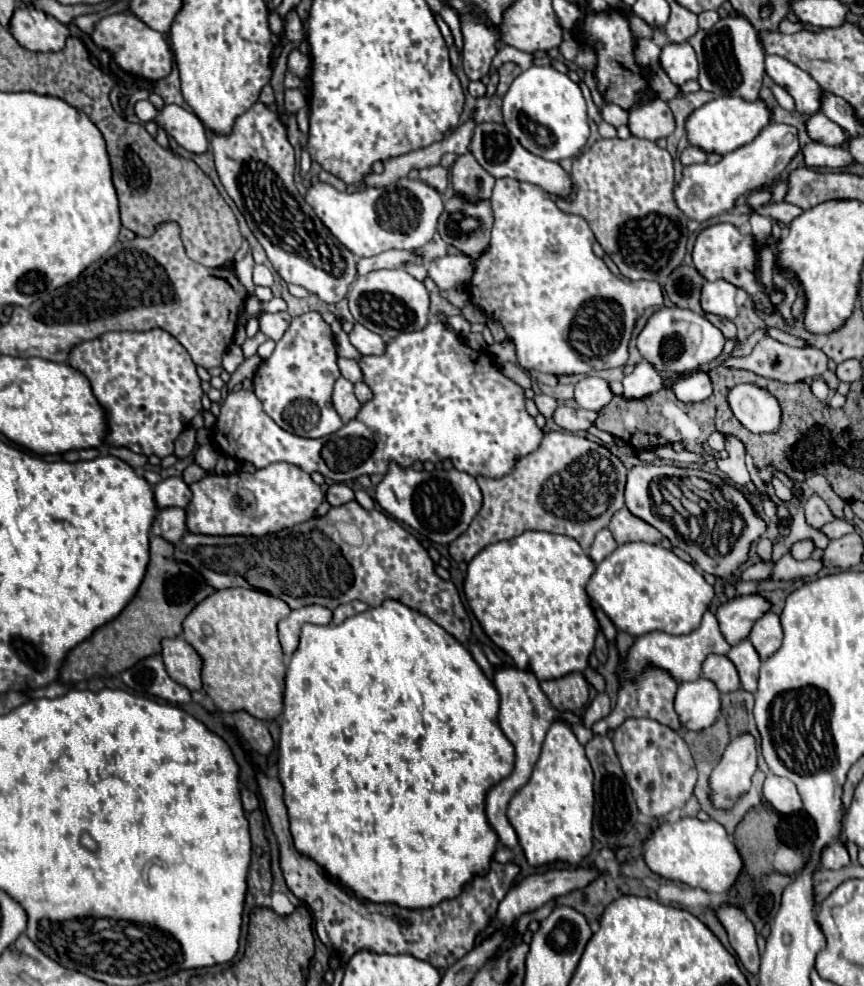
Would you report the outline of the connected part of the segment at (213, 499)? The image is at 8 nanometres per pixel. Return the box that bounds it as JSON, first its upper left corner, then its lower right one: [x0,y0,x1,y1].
[186,463,324,535]

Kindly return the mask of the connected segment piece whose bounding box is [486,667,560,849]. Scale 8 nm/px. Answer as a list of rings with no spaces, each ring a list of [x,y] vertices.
[[[494,667],[494,669],[496,669],[494,685],[496,685],[496,691],[500,693],[498,721],[500,721],[500,729],[504,731],[504,735],[510,739],[510,743],[516,749],[516,765],[514,765],[514,771],[506,779],[502,779],[496,787],[492,787],[488,791],[486,815],[488,815],[492,829],[498,833],[500,843],[504,843],[510,849],[518,849],[518,837],[506,817],[506,807],[508,807],[508,801],[512,799],[512,795],[528,783],[532,767],[540,757],[540,747],[546,737],[546,731],[550,729],[552,721],[556,721],[560,717],[560,711],[552,709],[552,703],[548,701],[548,697],[544,697],[540,683],[530,669],[516,669],[516,667]]]

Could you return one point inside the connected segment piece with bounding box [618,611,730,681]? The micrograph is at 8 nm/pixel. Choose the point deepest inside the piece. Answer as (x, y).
(682, 656)

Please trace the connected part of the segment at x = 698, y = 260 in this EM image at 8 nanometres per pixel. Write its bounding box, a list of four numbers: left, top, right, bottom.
[692,223,786,313]

